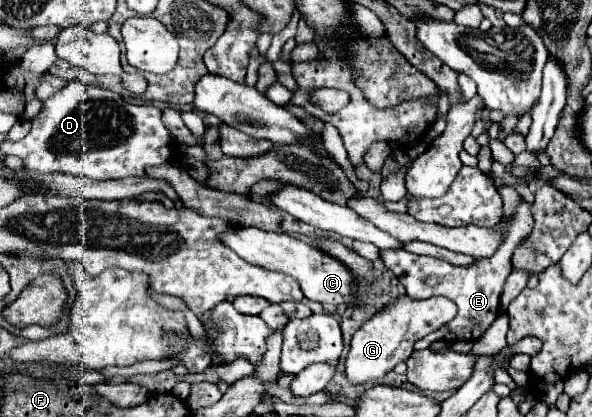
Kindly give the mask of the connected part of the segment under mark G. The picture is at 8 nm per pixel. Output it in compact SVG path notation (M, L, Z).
M409 296L399 298L371 320L367 320L351 338L351 350L345 360L345 376L351 384L367 384L383 378L391 372L399 362L407 362L413 354L413 344L427 336L429 332L441 328L456 316L457 307L454 302L444 296L434 296L429 300L411 300Z

